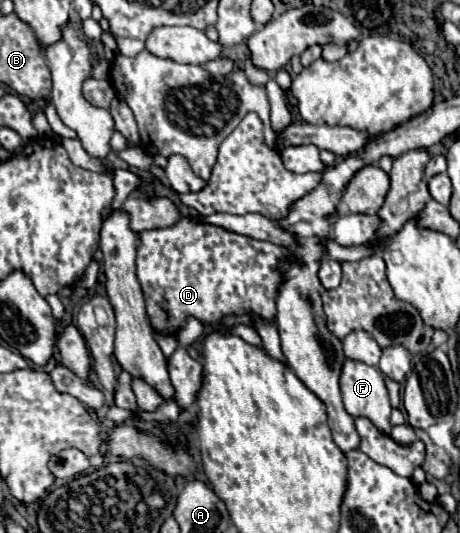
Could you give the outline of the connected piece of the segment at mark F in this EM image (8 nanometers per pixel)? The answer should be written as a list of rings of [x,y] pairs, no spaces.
[[[346,358],[340,374],[340,390],[348,414],[358,418],[366,416],[384,434],[390,432],[390,398],[384,376],[376,366],[368,366]]]

